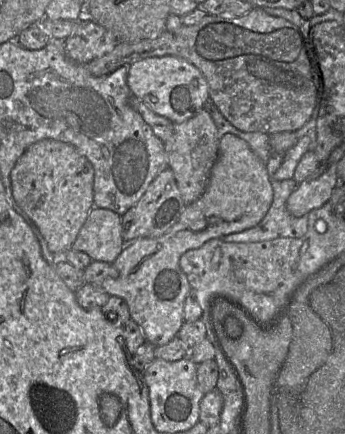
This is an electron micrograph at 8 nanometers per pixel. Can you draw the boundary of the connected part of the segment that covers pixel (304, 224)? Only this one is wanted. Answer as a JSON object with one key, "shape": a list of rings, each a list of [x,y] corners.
{"shape":[[[273,152],[265,166],[271,177],[273,200],[264,218],[254,227],[241,232],[221,236],[225,242],[261,242],[275,238],[300,238],[308,228],[308,215],[294,217],[286,208],[289,195],[296,189],[297,183],[292,179],[275,180],[272,175],[282,163],[282,155]]]}

